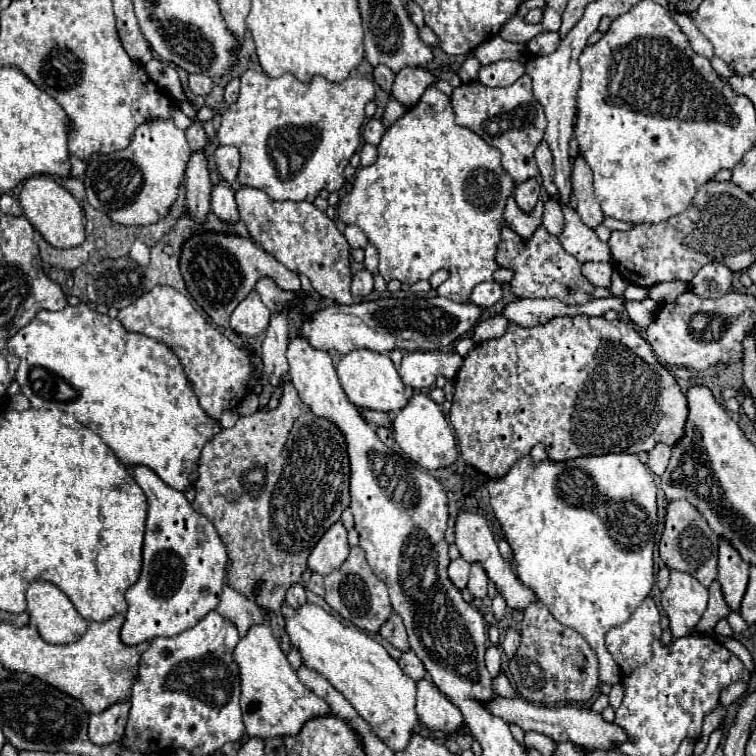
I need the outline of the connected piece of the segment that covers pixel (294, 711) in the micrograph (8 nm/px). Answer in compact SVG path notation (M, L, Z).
M267 622L253 624L249 632L239 640L233 650L233 660L239 666L241 680L241 710L249 738L271 738L271 736L295 736L305 720L323 716L329 712L325 700L313 694L297 678L297 672L287 662L279 644L271 634Z

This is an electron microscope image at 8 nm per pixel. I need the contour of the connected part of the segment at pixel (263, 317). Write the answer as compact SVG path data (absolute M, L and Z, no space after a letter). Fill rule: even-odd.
M249 292L249 296L233 310L231 314L231 328L241 332L243 336L259 336L265 332L269 324L269 308L261 302L257 292Z

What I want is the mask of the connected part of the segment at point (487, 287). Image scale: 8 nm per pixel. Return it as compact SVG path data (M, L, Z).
M481 282L479 286L473 288L471 302L481 308L489 308L495 302L499 302L501 296L503 296L503 288L499 282Z

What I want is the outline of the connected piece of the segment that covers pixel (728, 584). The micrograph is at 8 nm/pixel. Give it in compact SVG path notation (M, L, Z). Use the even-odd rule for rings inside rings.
M719 538L719 584L725 592L725 600L729 600L731 610L739 610L741 598L749 580L749 564L741 558L741 554L723 538Z

